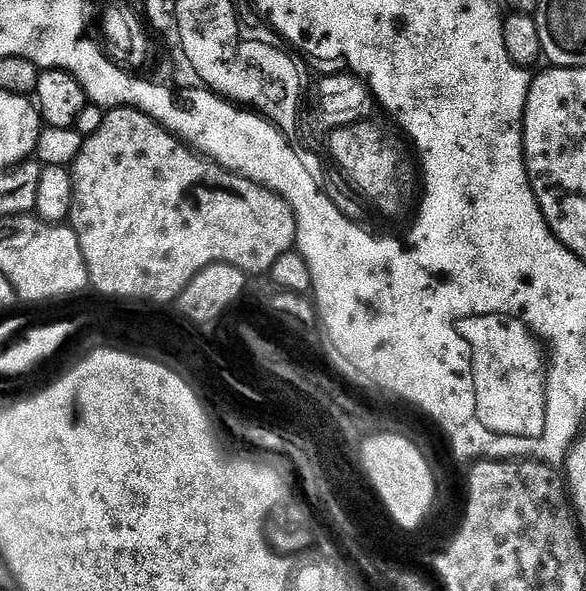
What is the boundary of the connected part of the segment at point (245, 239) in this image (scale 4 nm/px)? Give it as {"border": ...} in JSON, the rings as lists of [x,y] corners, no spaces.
{"border":[[[109,109],[102,119],[102,127],[94,131],[94,135],[84,138],[84,146],[78,155],[76,164],[71,166],[72,182],[74,183],[74,199],[70,227],[78,235],[78,243],[82,247],[82,259],[86,267],[95,277],[96,285],[108,293],[128,293],[128,297],[156,297],[156,301],[164,302],[171,298],[177,290],[184,286],[189,277],[201,266],[229,265],[240,267],[249,275],[267,274],[274,268],[276,254],[283,255],[291,247],[292,232],[296,229],[294,211],[276,193],[266,187],[254,183],[250,179],[238,176],[228,169],[223,169],[216,162],[205,159],[201,154],[185,145],[179,137],[163,129],[150,115],[141,109]]]}

